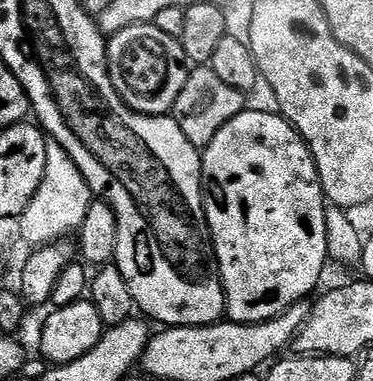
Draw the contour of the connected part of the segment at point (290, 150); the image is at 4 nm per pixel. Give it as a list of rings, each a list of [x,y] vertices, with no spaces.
[[[246,108],[223,126],[202,151],[201,188],[205,200],[205,219],[209,222],[209,233],[213,235],[213,253],[217,255],[217,269],[221,271],[221,283],[225,289],[225,308],[230,322],[266,322],[278,318],[287,308],[304,302],[309,293],[321,282],[325,264],[330,261],[327,246],[327,199],[321,187],[319,172],[305,138],[280,113]]]

